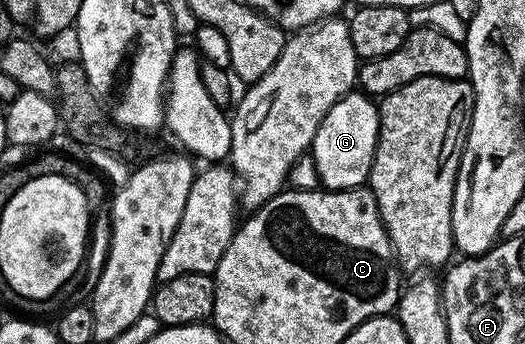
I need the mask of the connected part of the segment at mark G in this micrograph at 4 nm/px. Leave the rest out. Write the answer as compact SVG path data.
M353 91L338 99L338 103L326 111L326 119L322 119L312 140L310 158L316 164L319 184L328 191L359 190L359 185L367 182L372 170L379 138L380 110L369 94Z

